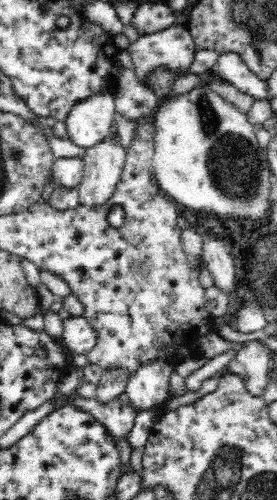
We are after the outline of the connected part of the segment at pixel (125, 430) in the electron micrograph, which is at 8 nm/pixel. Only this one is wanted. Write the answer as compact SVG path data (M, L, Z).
M125 393L122 394L122 398L117 396L106 404L95 398L85 399L79 396L69 396L61 401L62 405L65 403L76 405L78 409L85 409L92 413L97 421L100 421L113 436L121 439L123 443L132 432L138 414L137 410L129 403Z

